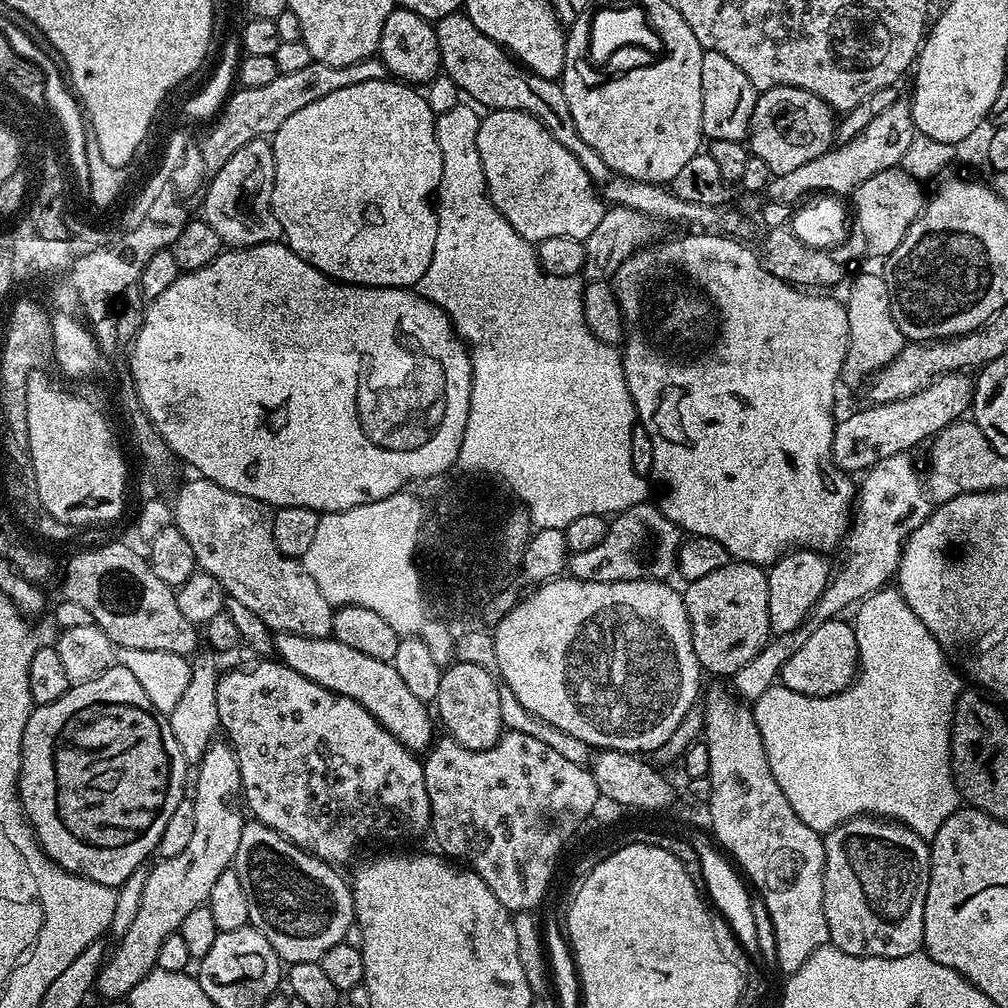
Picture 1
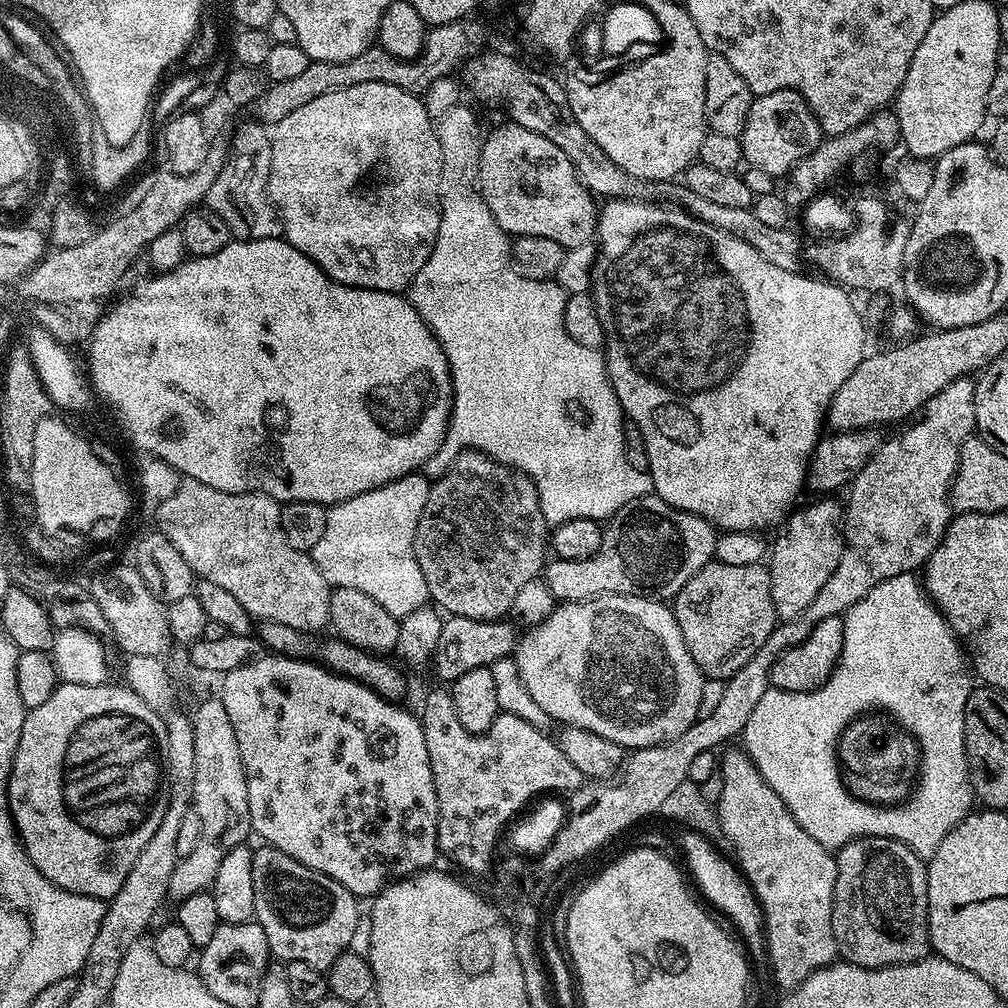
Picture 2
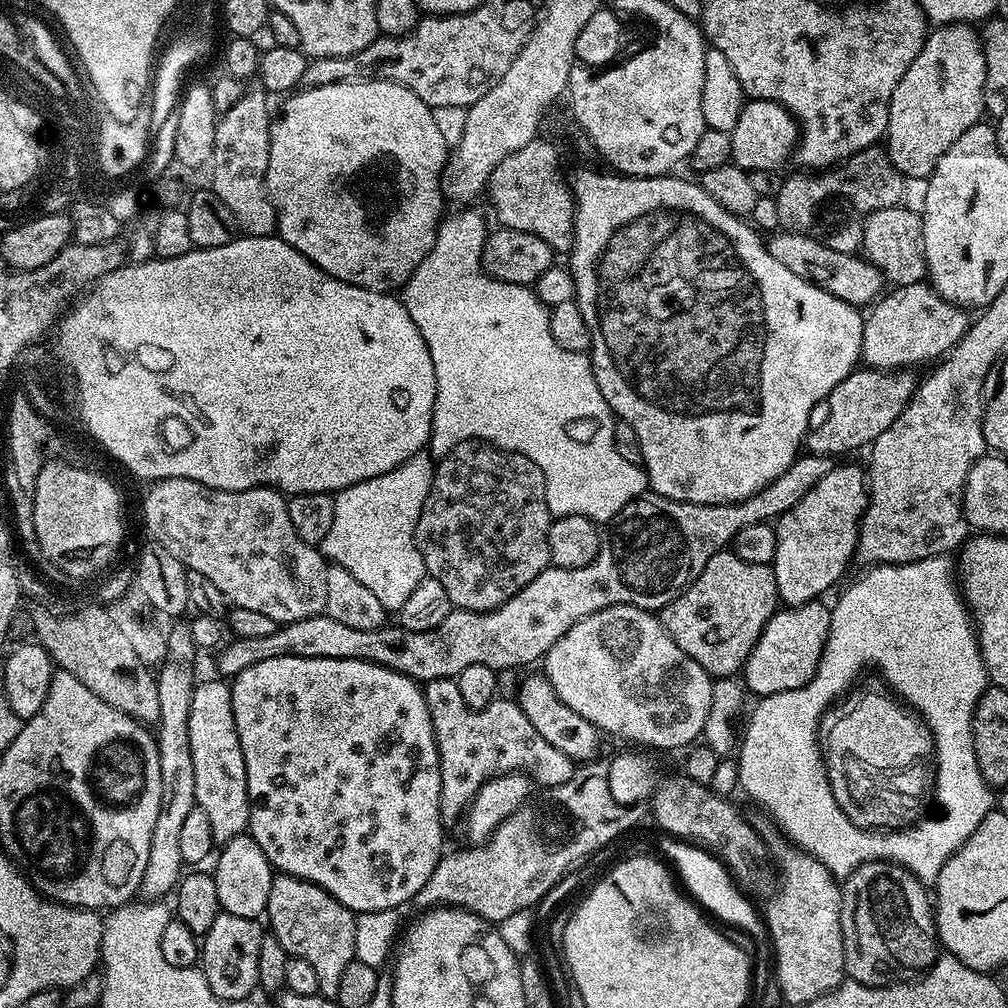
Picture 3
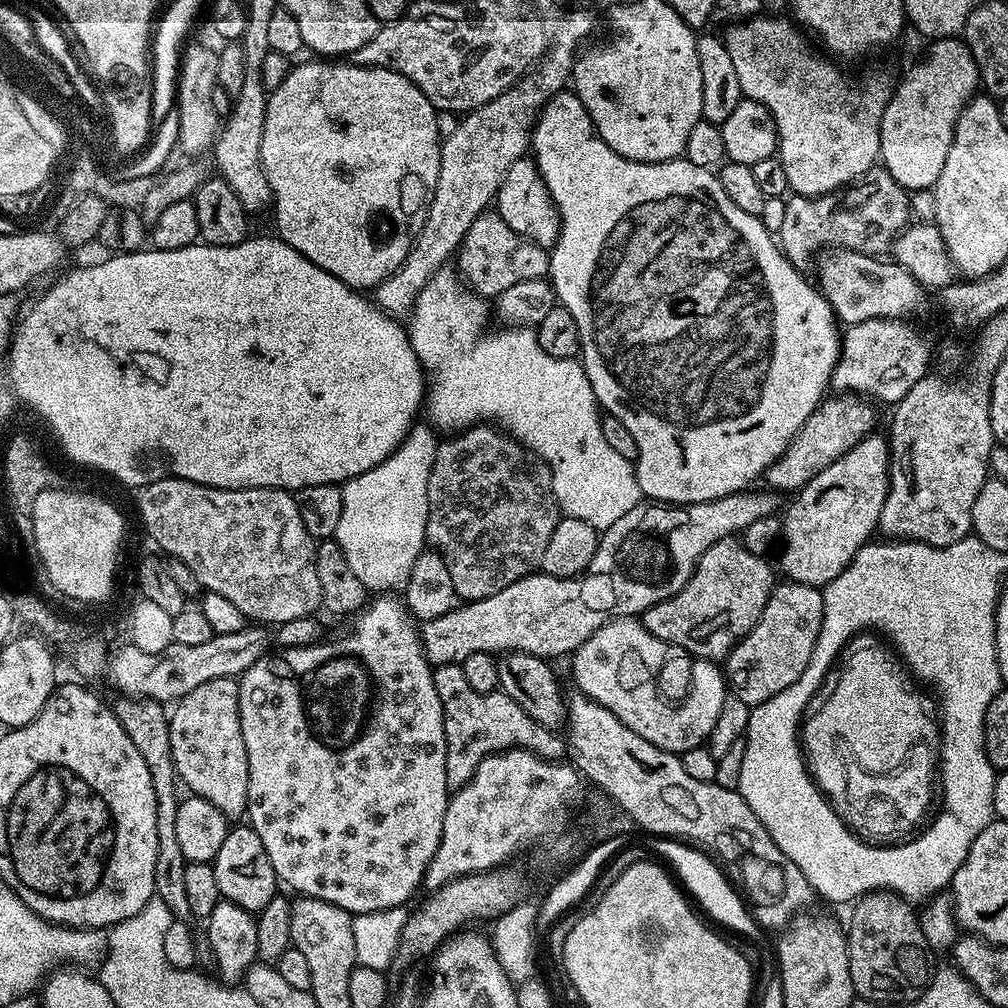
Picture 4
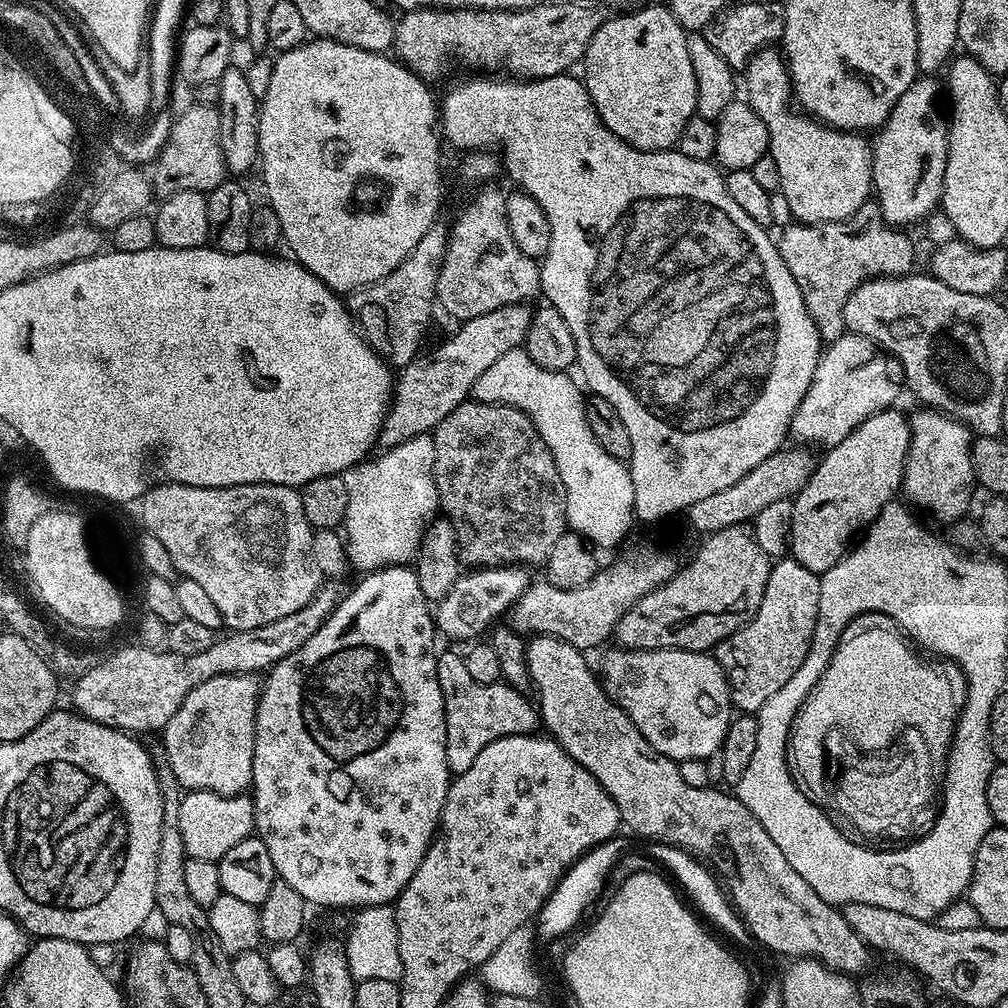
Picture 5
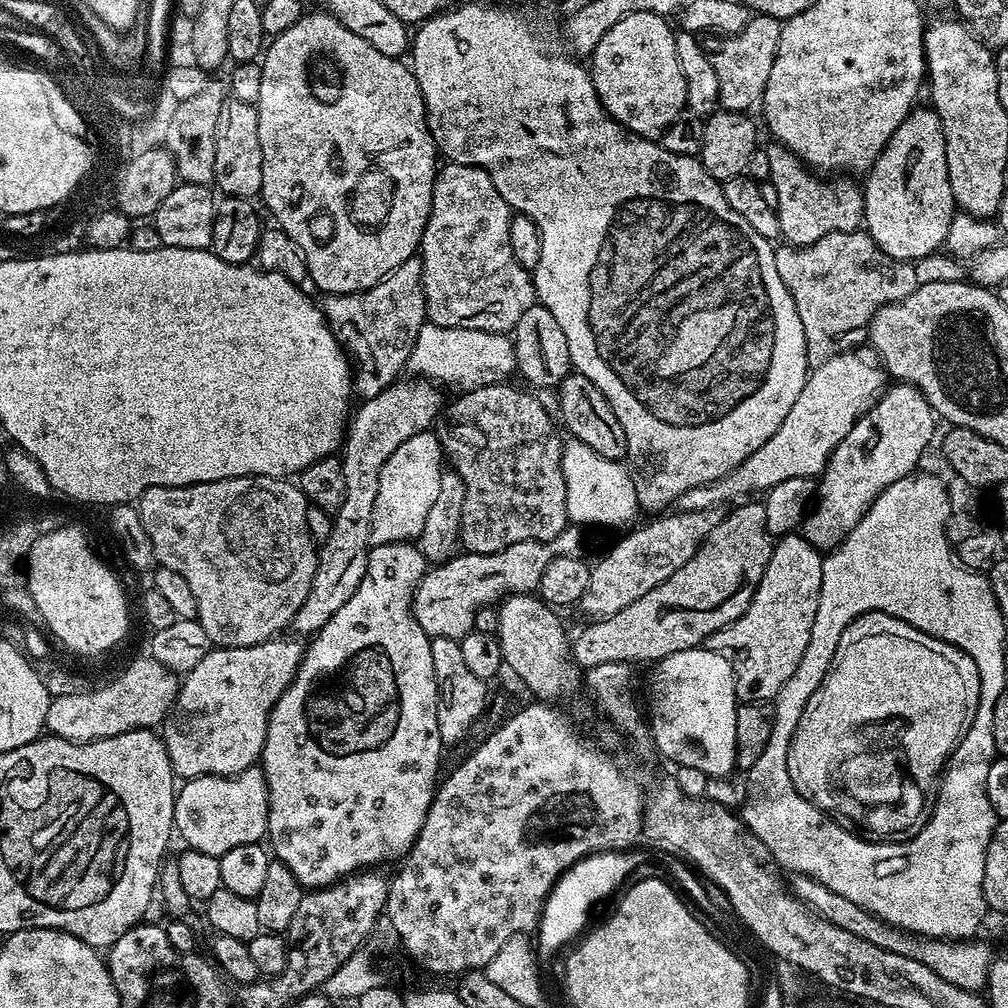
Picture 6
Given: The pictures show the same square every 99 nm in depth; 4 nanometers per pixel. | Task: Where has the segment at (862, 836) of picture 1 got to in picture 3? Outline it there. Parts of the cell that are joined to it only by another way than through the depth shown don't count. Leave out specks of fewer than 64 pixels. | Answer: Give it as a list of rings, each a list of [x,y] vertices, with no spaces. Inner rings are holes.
[[[890,860],[866,862],[855,868],[849,876],[843,877],[840,897],[842,898],[840,921],[844,943],[844,971],[847,979],[881,988],[923,974],[936,963],[938,937],[934,904],[930,899],[929,889],[909,868],[903,868],[902,865],[894,864]]]

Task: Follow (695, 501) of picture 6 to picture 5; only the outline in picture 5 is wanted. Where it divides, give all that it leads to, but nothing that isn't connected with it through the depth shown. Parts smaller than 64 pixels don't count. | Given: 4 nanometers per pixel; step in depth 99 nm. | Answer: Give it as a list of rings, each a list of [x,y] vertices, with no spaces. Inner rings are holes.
[[[845,334],[831,341],[821,351],[814,378],[794,414],[791,439],[804,446],[831,446],[849,436],[866,418],[889,411],[900,388],[902,392],[901,381],[892,377],[891,367],[888,353],[870,338]]]

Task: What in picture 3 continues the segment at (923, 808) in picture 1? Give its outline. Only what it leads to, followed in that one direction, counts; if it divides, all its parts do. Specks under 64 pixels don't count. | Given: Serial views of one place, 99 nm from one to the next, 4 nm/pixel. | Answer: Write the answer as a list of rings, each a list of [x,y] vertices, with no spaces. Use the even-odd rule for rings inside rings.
[[[947,555],[931,556],[909,564],[878,564],[864,570],[837,598],[836,604],[831,605],[830,634],[814,678],[810,678],[806,686],[798,686],[798,690],[782,690],[782,694],[759,697],[755,701],[756,709],[744,728],[744,741],[740,744],[738,755],[742,792],[744,788],[745,794],[754,803],[761,804],[776,819],[777,826],[785,832],[781,833],[791,843],[803,852],[809,852],[837,878],[849,876],[855,868],[871,860],[890,860],[909,868],[924,885],[935,885],[942,866],[946,866],[966,838],[978,830],[978,822],[993,811],[994,792],[978,770],[972,733],[976,703],[990,687],[990,681],[971,615],[954,575],[953,561],[951,564],[948,559]],[[863,668],[877,668],[889,684],[887,687],[928,723],[932,741],[936,744],[934,800],[940,803],[940,816],[929,815],[915,826],[899,830],[869,830],[858,827],[838,806],[828,781],[818,737],[826,716],[824,708],[831,709],[857,683],[855,680]]]

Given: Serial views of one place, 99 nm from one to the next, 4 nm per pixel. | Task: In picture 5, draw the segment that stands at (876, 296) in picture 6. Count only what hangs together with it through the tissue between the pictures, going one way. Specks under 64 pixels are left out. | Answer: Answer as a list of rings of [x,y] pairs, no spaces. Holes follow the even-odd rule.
[[[869,202],[845,220],[825,224],[792,222],[779,233],[781,234],[780,240],[778,236],[780,257],[782,262],[786,262],[786,270],[794,274],[794,282],[798,282],[798,290],[802,290],[804,305],[810,318],[814,318],[821,341],[831,342],[845,335],[846,298],[850,298],[850,294],[854,294],[854,290],[862,286],[862,282],[872,280],[875,276],[906,276],[913,271],[912,263],[916,260],[916,252],[912,249],[911,238],[904,232],[907,231],[897,230],[893,225],[886,223],[880,215],[879,207]]]

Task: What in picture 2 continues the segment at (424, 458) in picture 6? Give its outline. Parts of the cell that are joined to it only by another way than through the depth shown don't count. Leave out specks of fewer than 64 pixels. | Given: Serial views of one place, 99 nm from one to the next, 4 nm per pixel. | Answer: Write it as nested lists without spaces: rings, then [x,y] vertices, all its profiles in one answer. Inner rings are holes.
[[[415,471],[374,490],[366,490],[366,494],[358,494],[329,507],[326,530],[318,541],[318,546],[314,546],[310,553],[318,570],[322,570],[322,578],[326,578],[332,588],[362,590],[362,594],[374,598],[374,602],[386,606],[386,610],[398,618],[414,614],[414,610],[425,607],[430,597],[426,578],[422,578],[422,570],[414,554],[414,530],[418,526],[418,518],[422,518],[422,506],[426,506],[429,487],[428,477]]]

